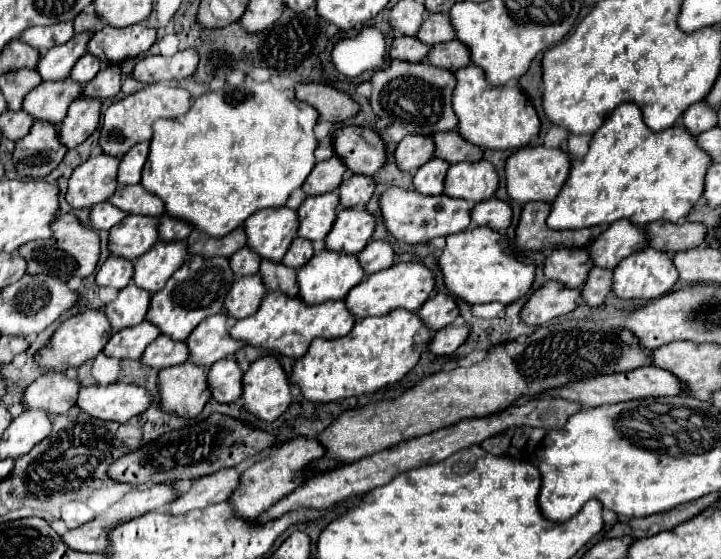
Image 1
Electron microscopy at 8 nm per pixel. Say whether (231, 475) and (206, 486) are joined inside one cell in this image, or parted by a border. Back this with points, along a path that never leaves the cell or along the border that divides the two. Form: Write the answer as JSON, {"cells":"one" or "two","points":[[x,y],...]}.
{"cells":"one","points":[[219,486]]}

